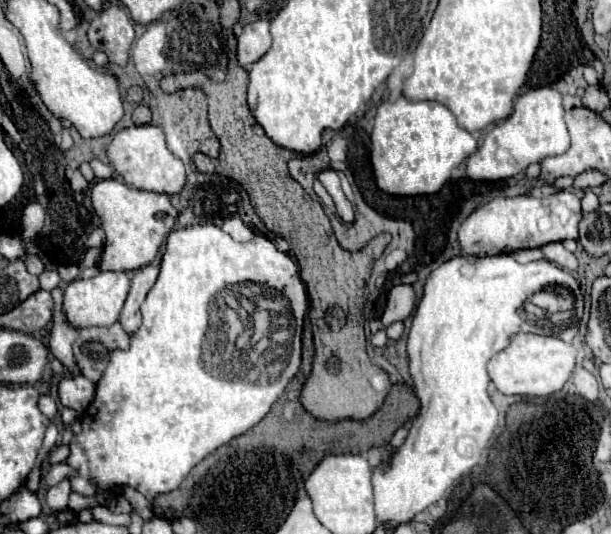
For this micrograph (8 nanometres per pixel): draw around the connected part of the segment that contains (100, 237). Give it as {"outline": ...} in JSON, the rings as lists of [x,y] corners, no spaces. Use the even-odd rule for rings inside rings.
{"outline":[[[100,227],[93,229],[86,237],[85,245],[88,248],[100,247],[104,244],[105,233]]]}

